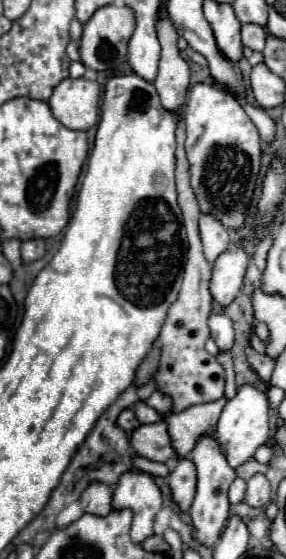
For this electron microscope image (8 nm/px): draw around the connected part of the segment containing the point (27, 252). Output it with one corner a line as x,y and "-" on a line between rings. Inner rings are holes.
41,238
39,240
27,240
21,244
21,258
25,264
35,262
43,256
45,256
45,242

